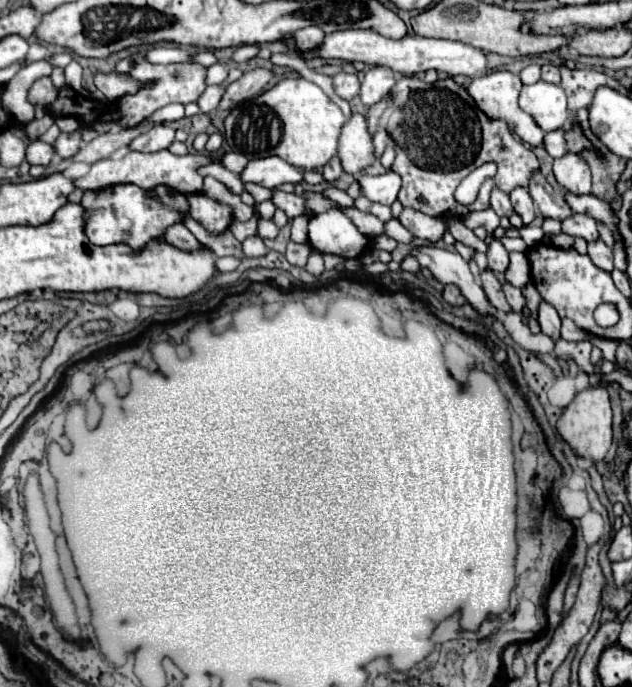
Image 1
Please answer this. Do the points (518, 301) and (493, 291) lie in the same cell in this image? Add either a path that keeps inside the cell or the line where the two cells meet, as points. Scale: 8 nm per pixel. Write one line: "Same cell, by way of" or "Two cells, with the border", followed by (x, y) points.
Two cells, with the border (502, 285), (503, 293), (505, 294), (505, 297), (507, 298), (509, 305), (513, 308), (513, 312)

